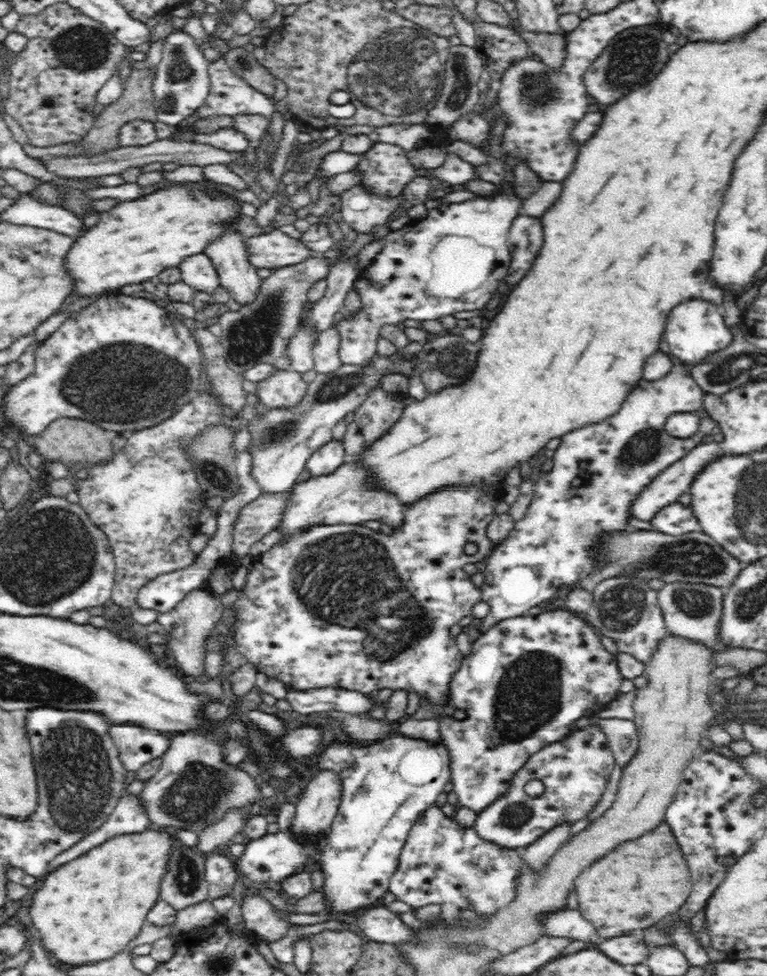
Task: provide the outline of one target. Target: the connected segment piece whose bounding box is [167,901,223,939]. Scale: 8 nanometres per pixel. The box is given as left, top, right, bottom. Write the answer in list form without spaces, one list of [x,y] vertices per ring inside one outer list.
[[[208,901],[187,906],[177,910],[176,920],[172,922],[167,936],[177,939],[180,933],[186,933],[187,930],[198,928],[198,926],[211,925],[212,922],[221,920],[222,916]]]

